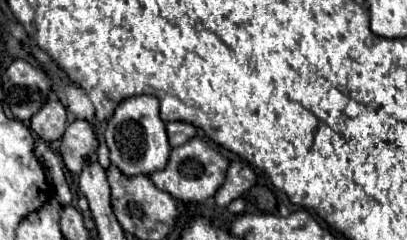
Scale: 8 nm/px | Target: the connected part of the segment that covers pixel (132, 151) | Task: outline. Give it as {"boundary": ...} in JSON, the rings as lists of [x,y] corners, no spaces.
{"boundary":[[[152,95],[142,97],[130,97],[120,103],[114,117],[108,121],[104,139],[110,149],[110,163],[122,169],[126,175],[152,175],[154,171],[160,171],[168,163],[170,155],[170,143],[166,137],[164,121],[158,115],[158,99]]]}

